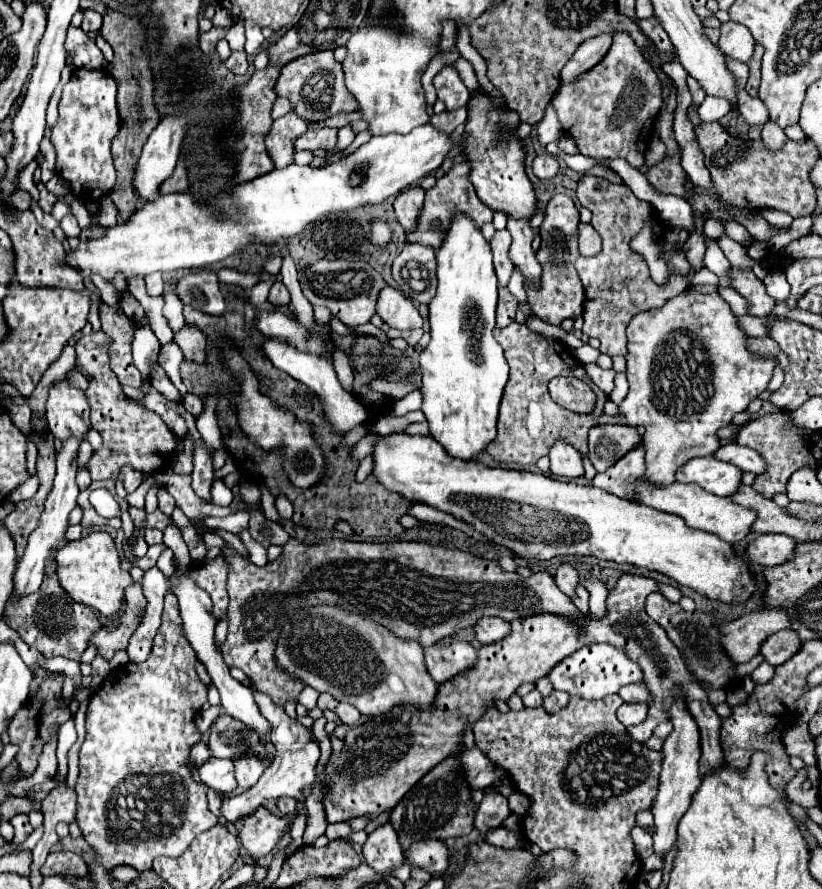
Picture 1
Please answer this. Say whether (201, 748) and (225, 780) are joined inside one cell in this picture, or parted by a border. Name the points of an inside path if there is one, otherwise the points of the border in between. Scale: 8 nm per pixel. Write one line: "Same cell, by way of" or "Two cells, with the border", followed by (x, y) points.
Two cells, with the border (195, 771), (199, 770), (199, 767), (202, 764), (204, 764), (204, 762), (207, 762), (207, 759), (210, 756)

